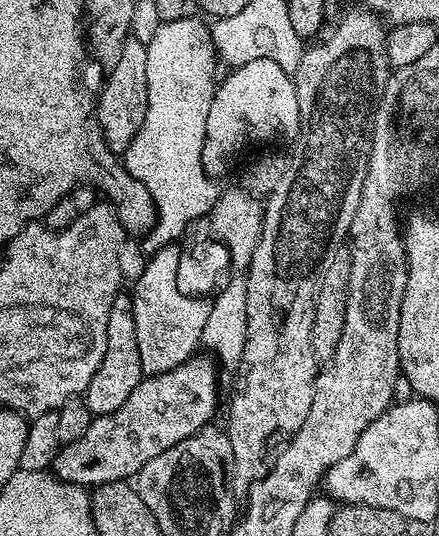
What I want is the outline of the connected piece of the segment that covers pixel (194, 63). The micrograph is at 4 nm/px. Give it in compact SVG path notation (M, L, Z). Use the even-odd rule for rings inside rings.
M200 17L161 23L146 46L146 117L142 121L142 129L138 129L134 141L130 141L130 145L124 150L122 162L130 177L142 181L142 185L150 189L150 197L154 197L156 224L142 239L145 252L151 253L179 240L216 203L217 180L208 175L202 165L202 145L206 141L206 117L210 113L210 101L216 92L218 56L212 40L212 28L207 22L204 24Z

